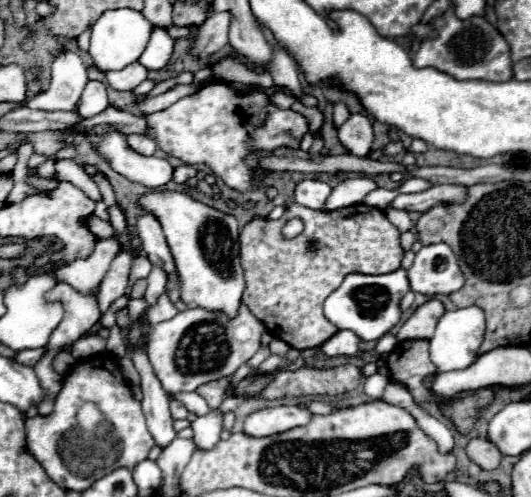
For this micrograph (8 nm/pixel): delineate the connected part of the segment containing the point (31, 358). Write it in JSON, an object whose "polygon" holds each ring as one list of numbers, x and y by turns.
{"polygon":[[42,347,42,349,26,349,26,351,18,353,16,361,22,363,22,365,36,365,44,353,46,353,46,347]]}

